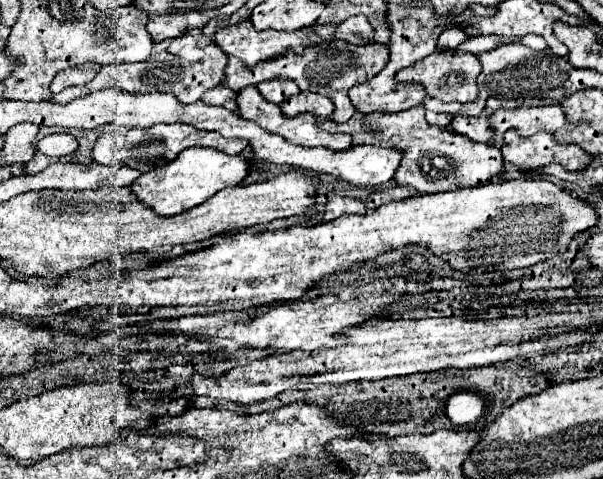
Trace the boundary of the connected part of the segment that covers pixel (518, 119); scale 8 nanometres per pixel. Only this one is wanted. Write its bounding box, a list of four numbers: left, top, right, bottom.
[490,106,566,146]

